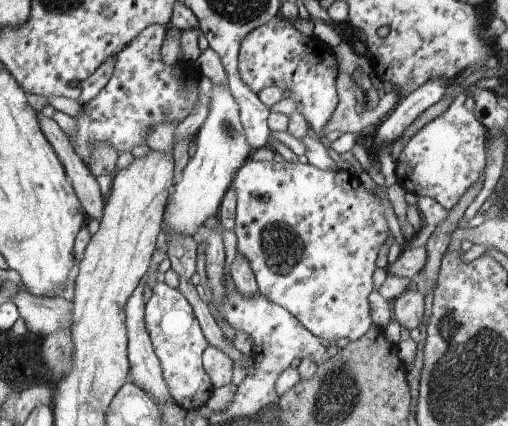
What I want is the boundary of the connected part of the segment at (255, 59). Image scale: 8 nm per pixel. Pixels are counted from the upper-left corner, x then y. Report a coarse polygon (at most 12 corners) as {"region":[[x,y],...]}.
{"region":[[282,16],[242,40],[256,94],[286,90],[311,133],[338,106],[331,46]]}

